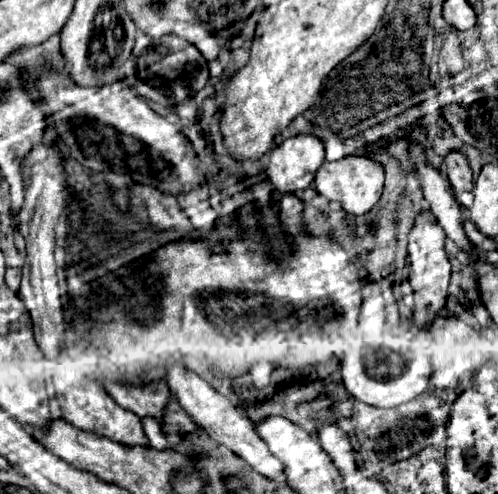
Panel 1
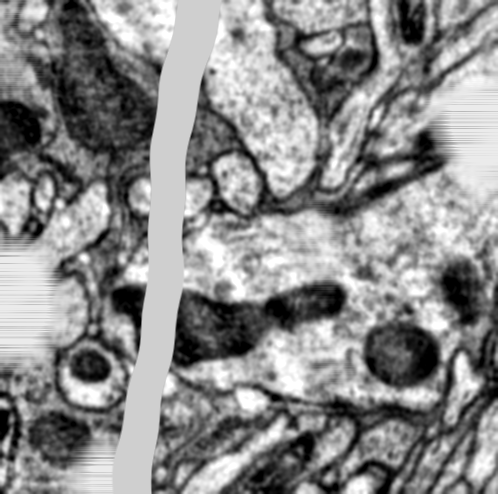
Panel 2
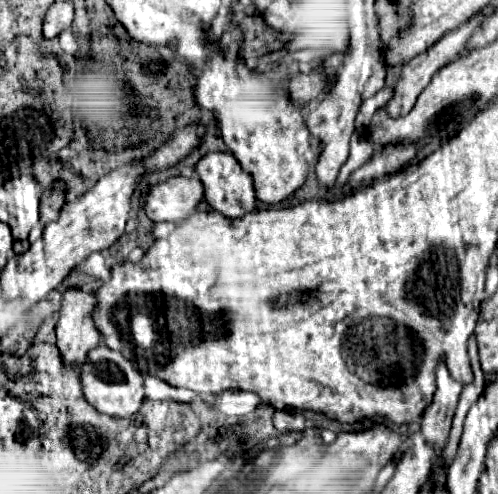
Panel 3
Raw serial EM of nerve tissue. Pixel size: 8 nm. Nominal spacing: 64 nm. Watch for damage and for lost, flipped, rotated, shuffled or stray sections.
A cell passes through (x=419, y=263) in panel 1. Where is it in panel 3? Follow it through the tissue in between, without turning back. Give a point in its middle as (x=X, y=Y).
(x=76, y=331)

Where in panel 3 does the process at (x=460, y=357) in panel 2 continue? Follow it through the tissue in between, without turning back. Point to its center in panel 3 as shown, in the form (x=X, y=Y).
(x=436, y=422)

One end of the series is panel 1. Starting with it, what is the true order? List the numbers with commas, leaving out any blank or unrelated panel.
1, 2, 3

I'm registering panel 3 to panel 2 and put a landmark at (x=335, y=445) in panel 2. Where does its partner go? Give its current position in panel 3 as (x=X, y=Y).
(x=313, y=442)

